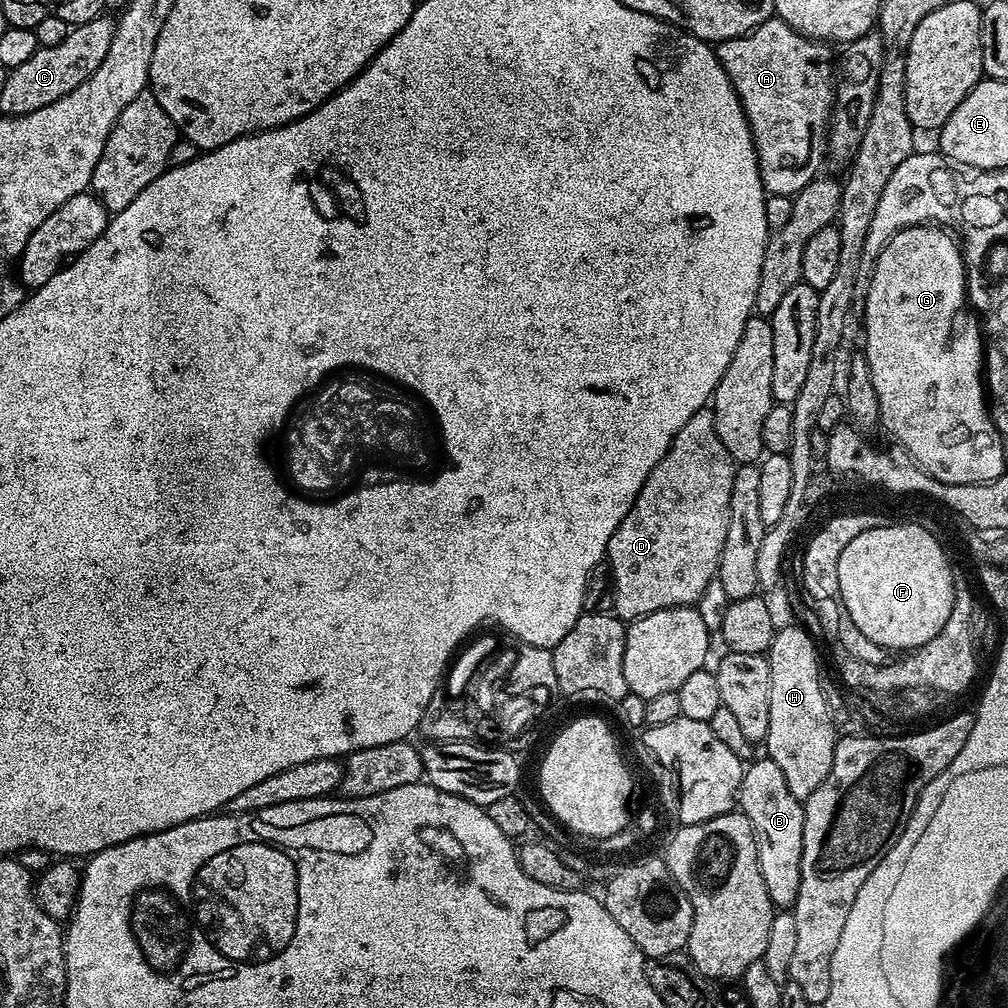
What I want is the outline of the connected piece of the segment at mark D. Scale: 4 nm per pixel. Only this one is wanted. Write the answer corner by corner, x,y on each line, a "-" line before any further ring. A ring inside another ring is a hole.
705,410
694,414
694,418
690,418
690,422
686,422
686,426
682,426
682,430
678,430
670,450
664,455
662,462
658,462
658,466
654,466
654,470
650,470
650,478
646,478
642,490
638,490
638,498
634,502
634,506
630,506
630,514
626,514
626,518
622,518
618,530
614,530
608,543
606,565
608,564
609,570
612,571
612,604
616,607
613,608
615,615
619,616
621,620
625,622
641,620
646,614
654,614
658,610
687,608
695,605
696,601
702,598
702,590
706,590
710,581
717,579
720,551
724,545
726,530
730,522
730,490
734,486
734,474
737,467
736,461
730,458
726,446
722,446
722,438
718,438
716,423
711,411

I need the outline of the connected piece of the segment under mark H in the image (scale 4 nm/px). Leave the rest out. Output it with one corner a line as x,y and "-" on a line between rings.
770,668
770,722
766,741
767,759
778,764
790,794
807,800
830,774
838,735
831,725
831,714
819,686
821,668

